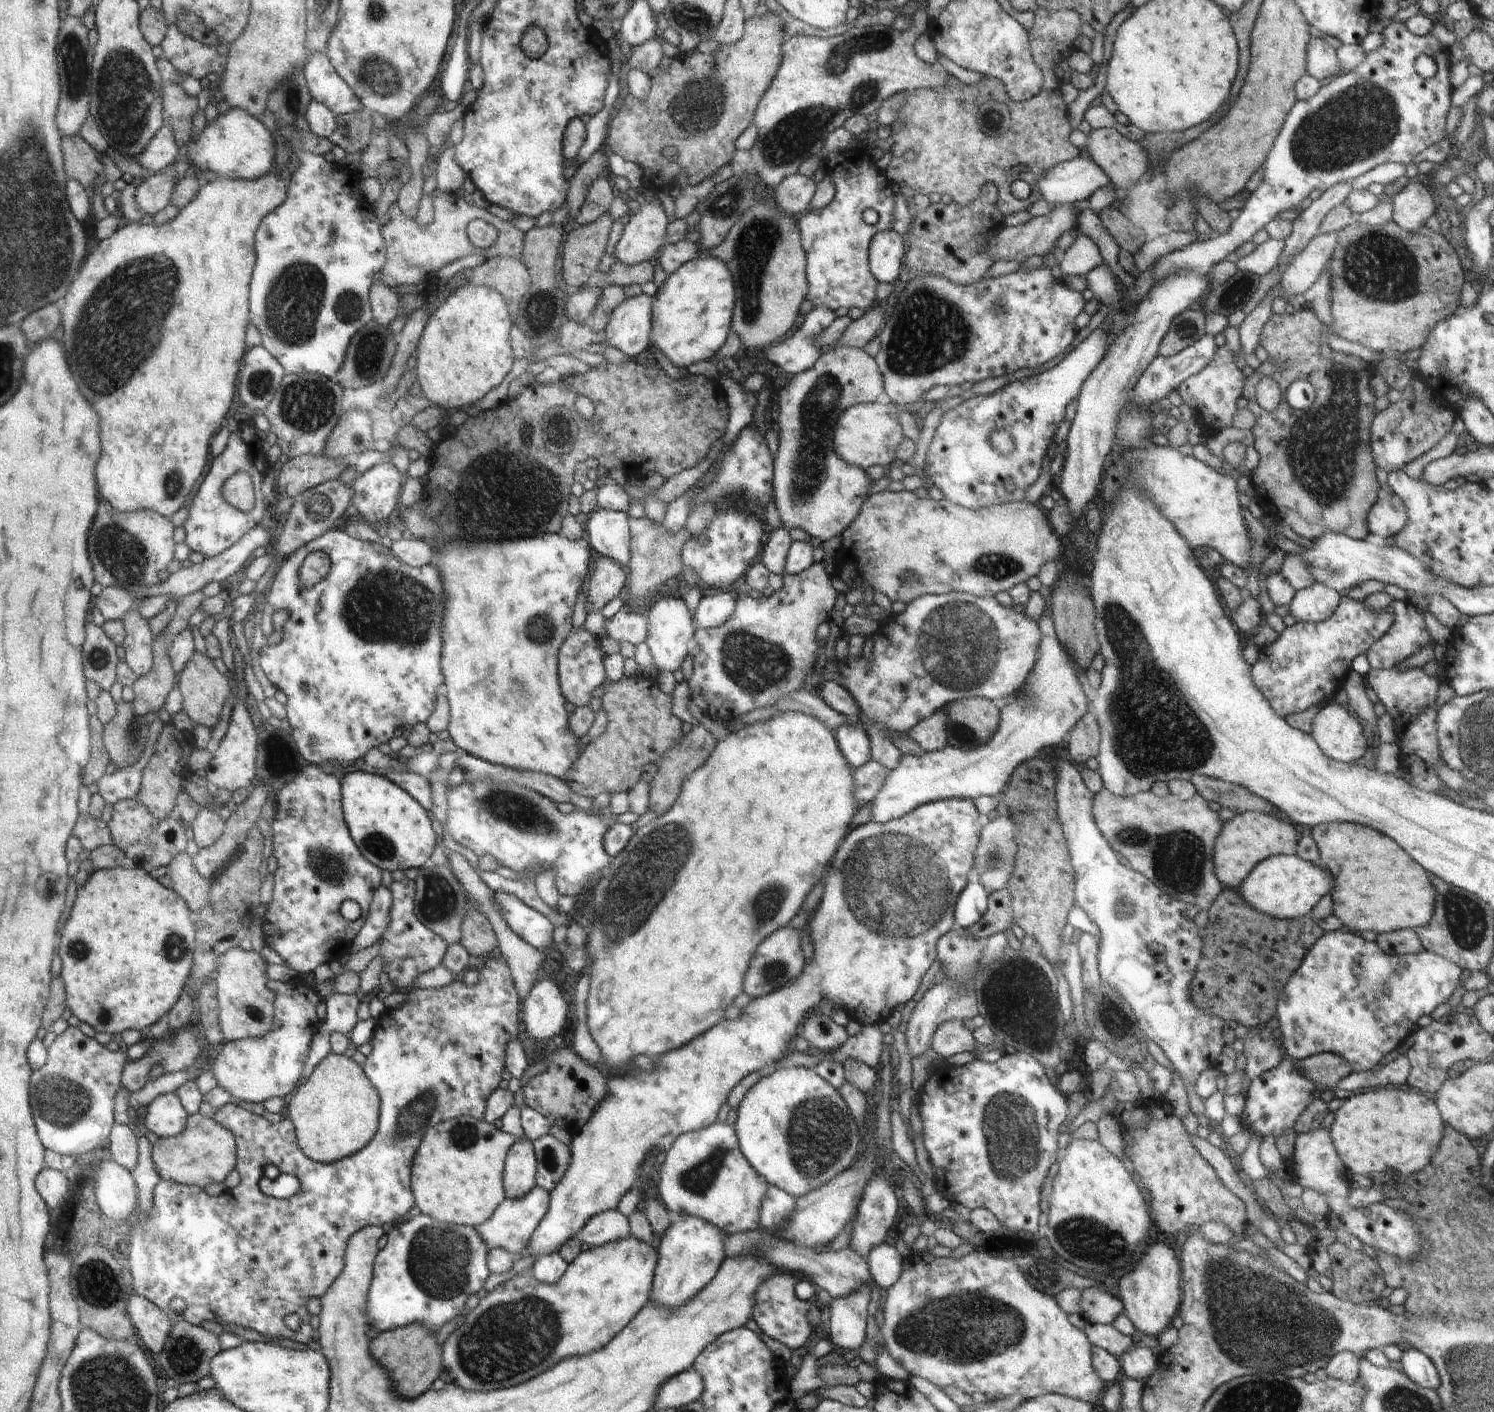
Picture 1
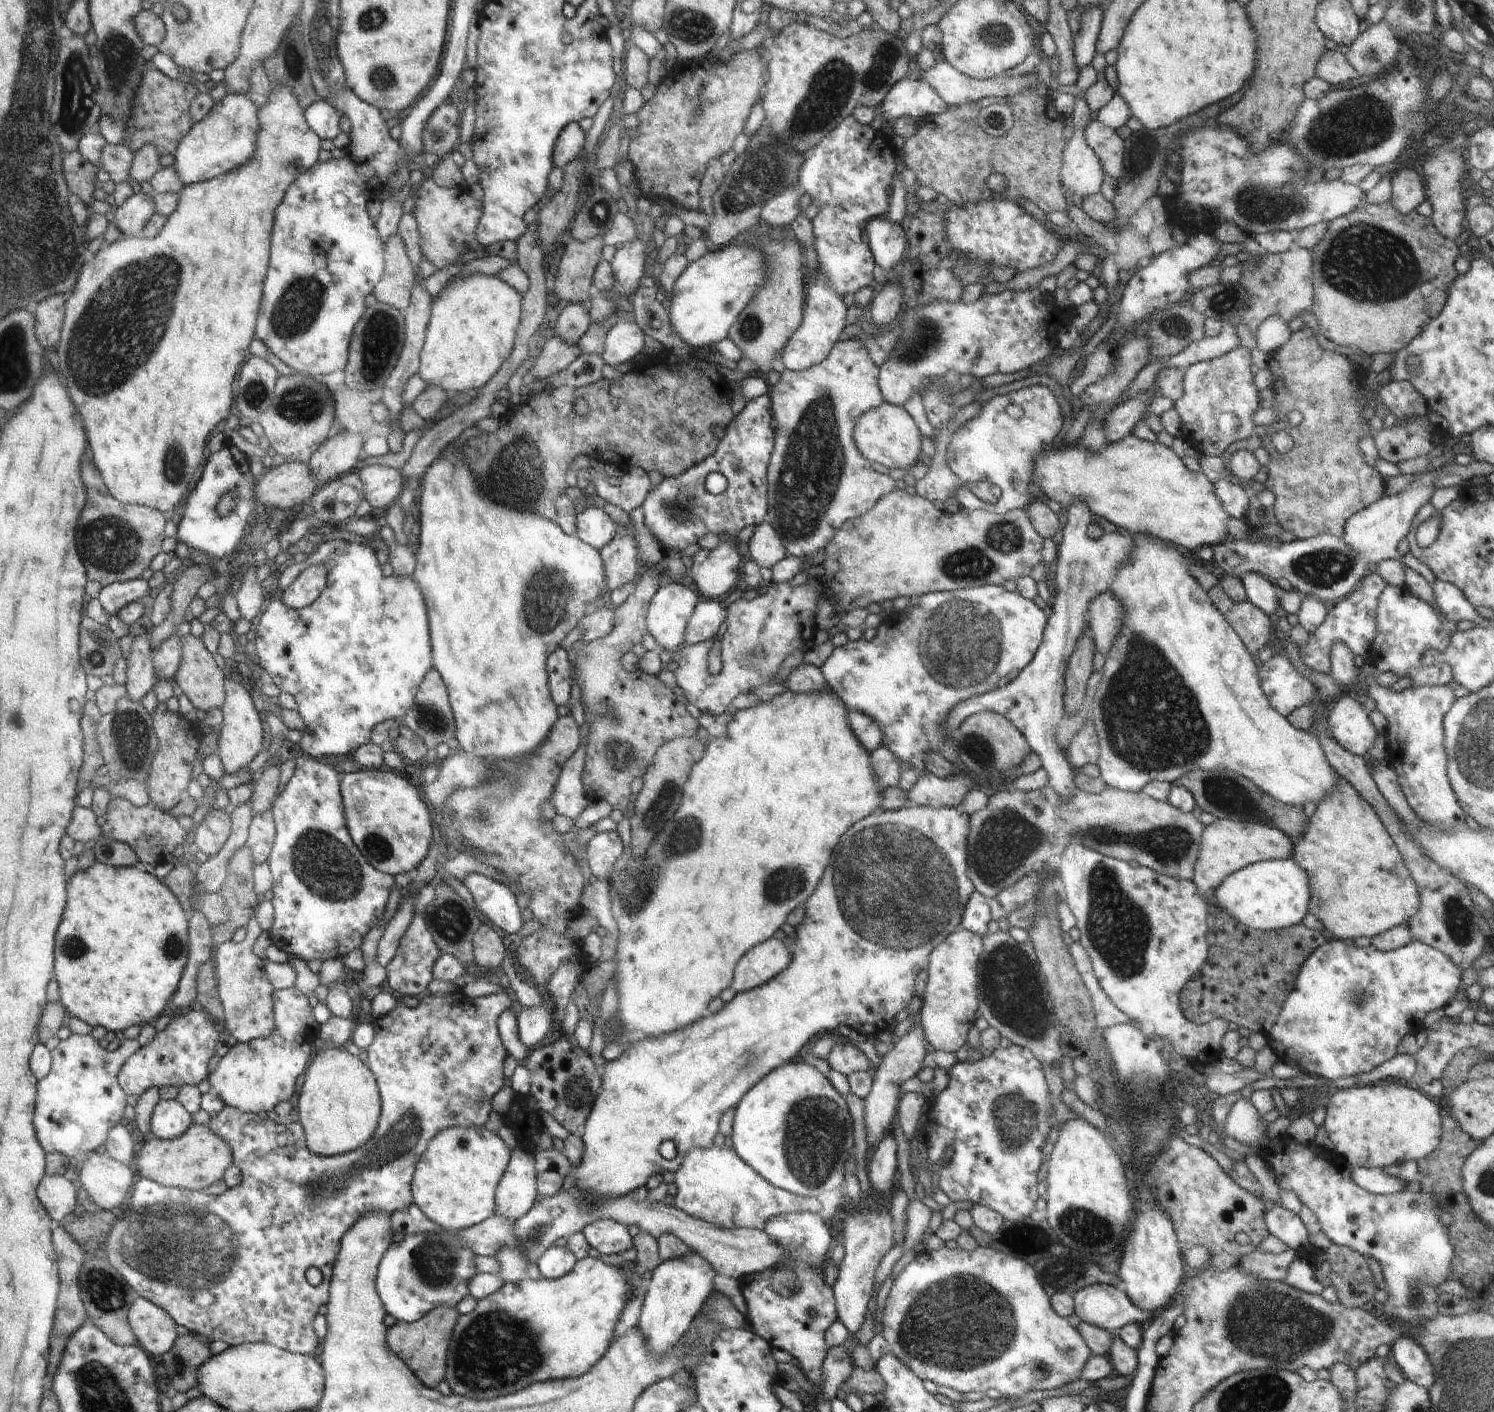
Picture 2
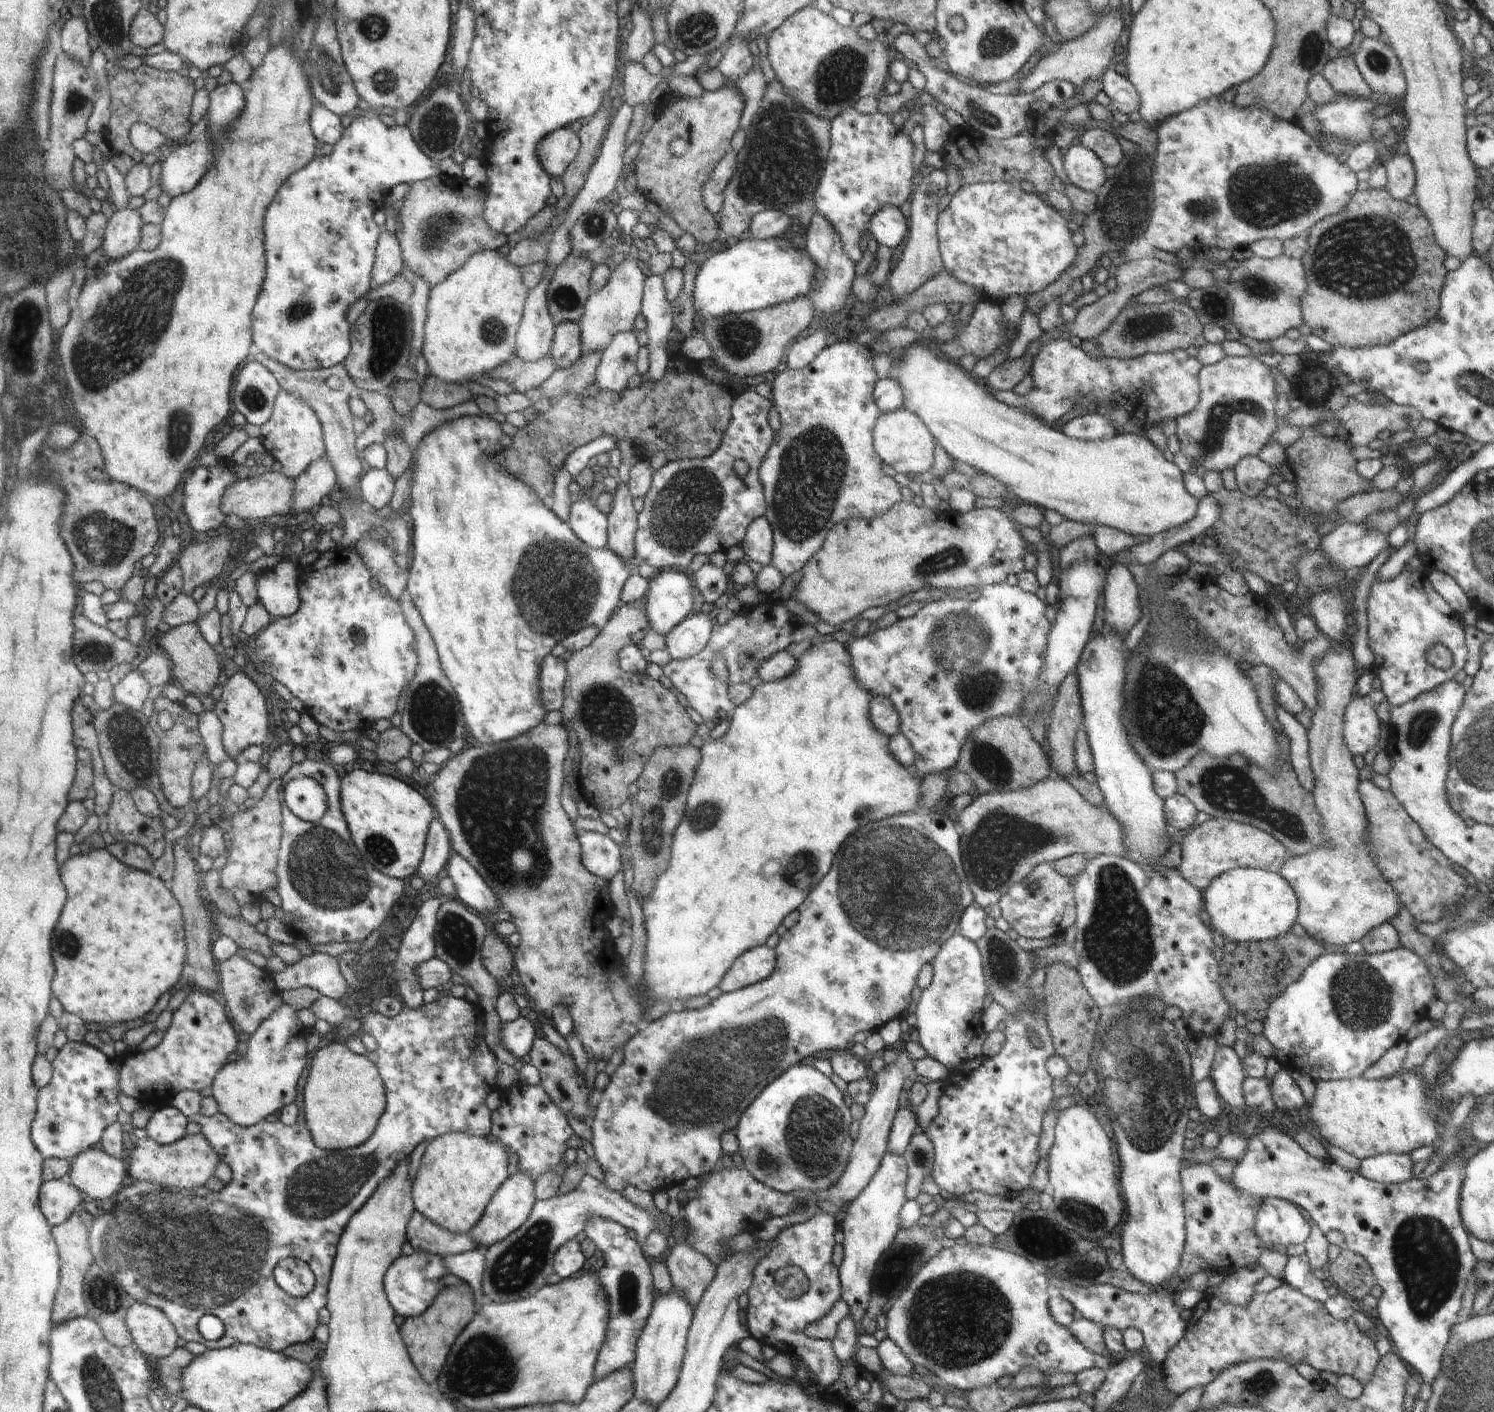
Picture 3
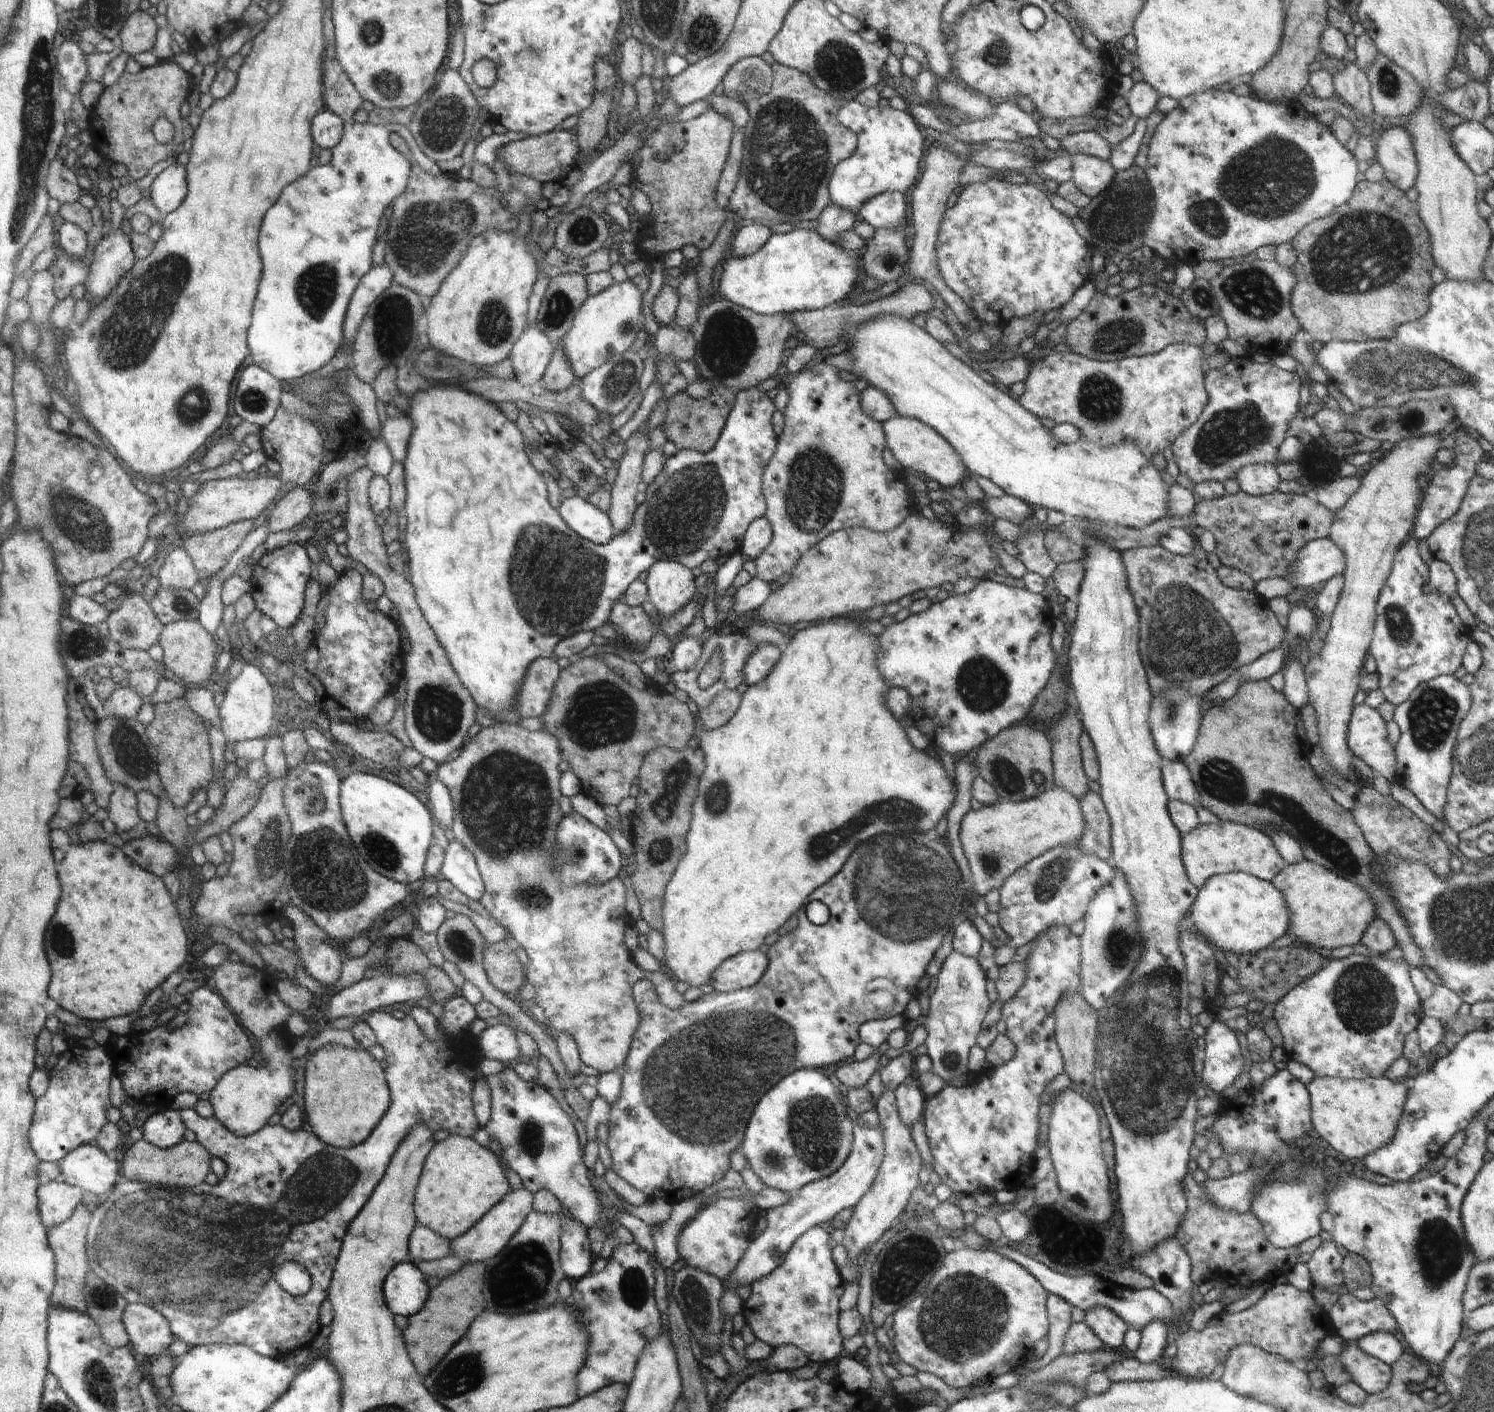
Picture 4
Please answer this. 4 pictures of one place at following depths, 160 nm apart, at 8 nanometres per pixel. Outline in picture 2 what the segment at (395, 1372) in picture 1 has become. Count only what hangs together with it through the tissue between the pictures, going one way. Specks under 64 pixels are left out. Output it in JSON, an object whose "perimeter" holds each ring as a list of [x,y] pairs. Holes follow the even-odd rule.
{"perimeter":[[[437,1306],[420,1320],[411,1323],[397,1321],[387,1331],[387,1342],[390,1340],[390,1346],[398,1350],[400,1358],[414,1370],[414,1374],[418,1372],[417,1377],[426,1382],[426,1386],[436,1388],[444,1380],[444,1364],[448,1364],[446,1362],[446,1352],[449,1352],[448,1340],[453,1336],[458,1316],[460,1314],[454,1307]]]}

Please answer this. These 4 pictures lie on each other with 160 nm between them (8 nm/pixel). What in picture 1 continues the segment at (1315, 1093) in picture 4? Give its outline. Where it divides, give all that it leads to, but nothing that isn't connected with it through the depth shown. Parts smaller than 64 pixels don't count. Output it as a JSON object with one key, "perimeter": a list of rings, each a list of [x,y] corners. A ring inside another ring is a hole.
{"perimeter":[[[1382,1087],[1371,1092],[1352,1093],[1343,1099],[1335,1111],[1329,1133],[1348,1174],[1373,1176],[1397,1172],[1407,1178],[1433,1161],[1443,1137],[1443,1126],[1440,1111],[1429,1095],[1407,1087]]]}

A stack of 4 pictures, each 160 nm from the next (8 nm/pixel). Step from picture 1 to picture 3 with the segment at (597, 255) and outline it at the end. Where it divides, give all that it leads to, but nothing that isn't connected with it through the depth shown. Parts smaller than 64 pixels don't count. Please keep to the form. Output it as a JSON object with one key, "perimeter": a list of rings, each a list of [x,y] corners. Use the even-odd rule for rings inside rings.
{"perimeter":[[[570,254],[563,260],[562,265],[558,265],[553,270],[546,294],[548,310],[556,324],[578,323],[584,316],[585,302],[590,296],[590,288],[588,288],[590,272],[593,272],[592,264],[585,254]]]}

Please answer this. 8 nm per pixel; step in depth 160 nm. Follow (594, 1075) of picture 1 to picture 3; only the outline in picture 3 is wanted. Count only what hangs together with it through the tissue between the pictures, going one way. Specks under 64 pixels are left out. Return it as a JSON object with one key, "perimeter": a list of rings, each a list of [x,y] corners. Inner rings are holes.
{"perimeter":[[[536,1037],[529,1050],[529,1057],[530,1062],[538,1069],[541,1078],[539,1085],[545,1088],[554,1104],[562,1107],[562,1110],[572,1110],[573,1113],[579,1115],[580,1120],[589,1123],[588,1099],[591,1090],[586,1086],[585,1078],[578,1074],[572,1056],[562,1054],[548,1039]]]}

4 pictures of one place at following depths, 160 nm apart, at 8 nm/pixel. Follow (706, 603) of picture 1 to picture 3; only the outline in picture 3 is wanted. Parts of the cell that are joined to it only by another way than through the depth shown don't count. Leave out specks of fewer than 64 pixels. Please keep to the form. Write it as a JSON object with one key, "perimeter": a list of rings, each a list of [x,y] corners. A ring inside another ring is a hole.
{"perimeter":[[[698,614],[688,618],[665,636],[665,648],[672,659],[679,661],[693,657],[706,648],[714,626],[709,615]]]}

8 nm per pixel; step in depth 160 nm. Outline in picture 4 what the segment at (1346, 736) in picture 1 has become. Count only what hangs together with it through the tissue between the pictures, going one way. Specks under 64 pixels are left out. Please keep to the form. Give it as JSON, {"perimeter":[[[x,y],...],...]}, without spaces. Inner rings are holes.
{"perimeter":[[[1362,703],[1354,706],[1347,728],[1347,745],[1376,776],[1396,782],[1395,746],[1388,741],[1386,721],[1378,710]]]}

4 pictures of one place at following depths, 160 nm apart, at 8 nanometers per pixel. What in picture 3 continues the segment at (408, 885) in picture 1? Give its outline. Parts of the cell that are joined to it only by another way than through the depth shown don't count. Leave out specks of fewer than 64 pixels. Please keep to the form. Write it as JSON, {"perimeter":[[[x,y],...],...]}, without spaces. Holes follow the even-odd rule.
{"perimeter":[[[437,898],[426,900],[417,908],[416,916],[408,930],[406,930],[403,940],[401,940],[396,962],[390,964],[388,968],[395,974],[397,980],[396,995],[402,997],[404,1004],[411,1009],[421,1009],[426,1004],[423,999],[423,990],[416,982],[413,972],[418,963],[430,960],[435,956],[435,926],[438,920],[438,909],[440,908],[440,902]]]}

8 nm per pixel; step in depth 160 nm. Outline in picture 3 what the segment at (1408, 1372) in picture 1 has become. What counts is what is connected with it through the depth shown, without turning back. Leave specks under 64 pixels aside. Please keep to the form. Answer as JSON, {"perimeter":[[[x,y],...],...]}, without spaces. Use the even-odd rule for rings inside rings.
{"perimeter":[[[1219,1046],[1211,1068],[1211,1079],[1220,1096],[1220,1101],[1228,1104],[1235,1112],[1244,1109],[1245,1100],[1242,1083],[1245,1079],[1243,1062],[1234,1047]],[[1252,1123],[1249,1127],[1252,1134],[1248,1150],[1237,1162],[1231,1178],[1234,1188],[1247,1197],[1262,1200],[1276,1197],[1292,1201],[1312,1216],[1311,1223],[1318,1226],[1330,1243],[1362,1255],[1371,1266],[1377,1285],[1382,1288],[1382,1296],[1373,1312],[1388,1330],[1394,1352],[1413,1372],[1419,1373],[1424,1382],[1432,1384],[1438,1376],[1451,1330],[1460,1322],[1458,1312],[1466,1282],[1477,1264],[1459,1211],[1467,1163],[1463,1153],[1456,1153],[1453,1159],[1428,1178],[1385,1185],[1364,1178],[1358,1171],[1343,1169],[1330,1157],[1324,1162],[1316,1159],[1274,1126]]]}

